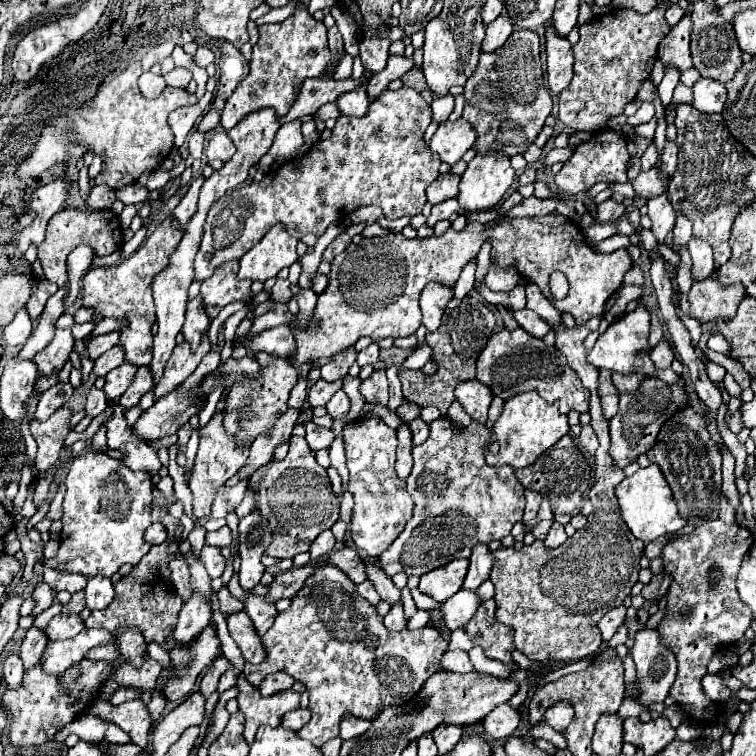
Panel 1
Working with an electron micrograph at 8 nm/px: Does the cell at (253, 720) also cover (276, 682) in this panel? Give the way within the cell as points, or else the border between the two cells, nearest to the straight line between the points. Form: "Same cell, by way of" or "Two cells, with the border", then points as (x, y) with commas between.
Two cells, with the border (257, 687), (258, 691), (264, 697), (272, 696), (276, 693), (287, 691), (292, 688)

